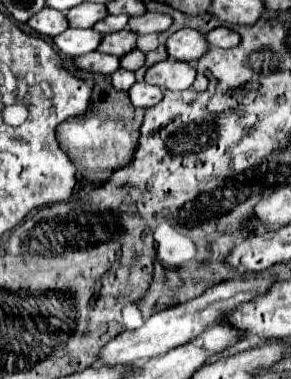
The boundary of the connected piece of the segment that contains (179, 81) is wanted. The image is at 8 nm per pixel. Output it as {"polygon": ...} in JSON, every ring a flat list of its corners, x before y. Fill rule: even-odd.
{"polygon":[[163,60,151,66,145,74,145,82,161,86,163,90,187,90,195,82,195,68,179,60]]}

